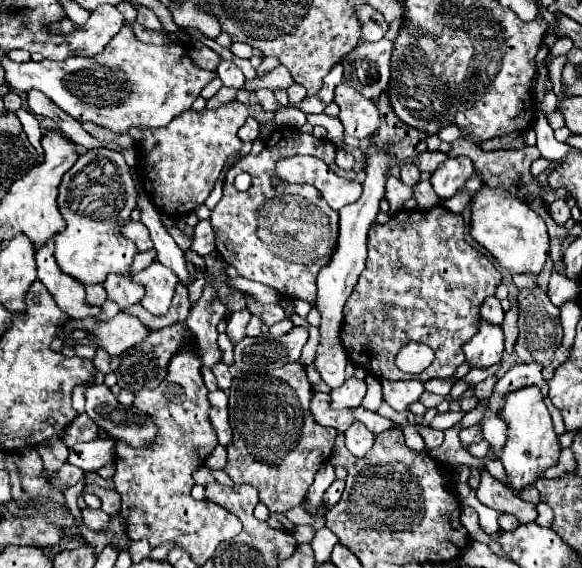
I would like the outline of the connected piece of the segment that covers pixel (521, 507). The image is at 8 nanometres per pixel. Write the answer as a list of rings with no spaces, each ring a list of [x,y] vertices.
[[[488,470],[482,474],[480,490],[477,490],[476,494],[480,502],[485,506],[494,509],[498,513],[510,512],[522,524],[528,524],[528,522],[536,520],[536,506],[530,504],[530,502],[520,500],[518,496],[514,496],[510,492],[510,488],[506,488],[498,480],[494,480]]]

